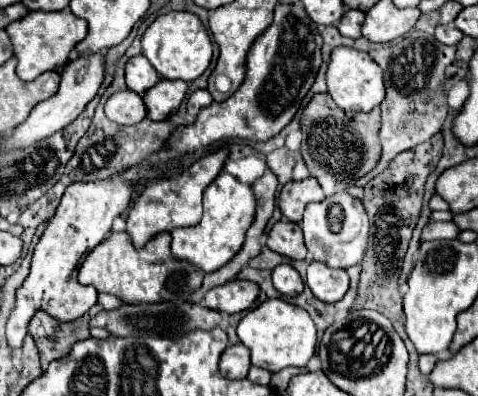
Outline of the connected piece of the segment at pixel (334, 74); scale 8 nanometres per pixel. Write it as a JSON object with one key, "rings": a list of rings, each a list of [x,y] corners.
{"rings":[[[345,46],[335,48],[331,54],[331,62],[327,68],[327,86],[335,104],[345,112],[369,112],[385,98],[383,70],[379,68],[379,64],[369,54]]]}

